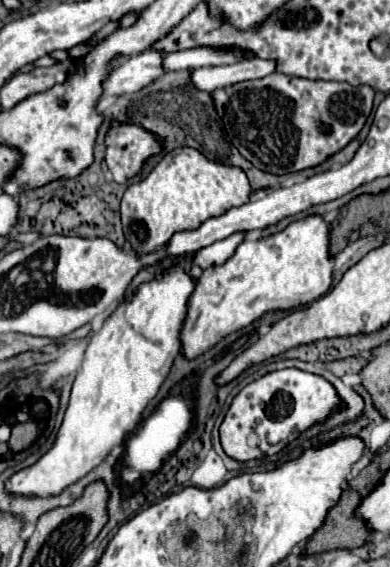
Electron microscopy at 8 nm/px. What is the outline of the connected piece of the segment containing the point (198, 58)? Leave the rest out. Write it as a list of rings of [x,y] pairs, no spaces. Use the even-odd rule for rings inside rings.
[[[196,46],[178,52],[164,52],[162,66],[164,72],[172,70],[192,70],[200,66],[220,66],[220,64],[234,64],[244,58],[254,56],[252,50],[242,50],[238,46],[230,48],[214,48],[214,46]]]

